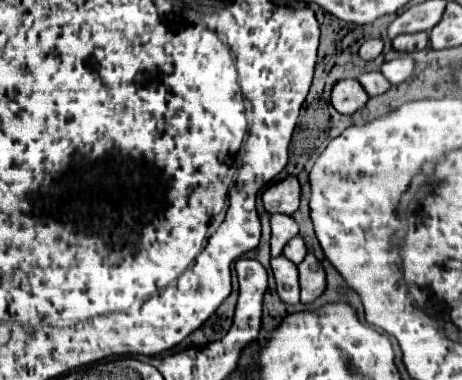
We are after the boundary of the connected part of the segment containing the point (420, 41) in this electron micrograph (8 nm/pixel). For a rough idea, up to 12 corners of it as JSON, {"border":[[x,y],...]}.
{"border":[[427,33],[399,35],[393,49],[403,53],[421,51],[429,45]]}

